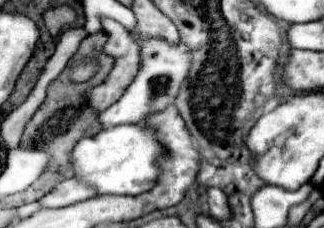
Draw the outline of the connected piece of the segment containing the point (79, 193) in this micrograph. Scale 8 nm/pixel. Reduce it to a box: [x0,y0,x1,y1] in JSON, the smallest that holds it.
[41,179,95,207]

